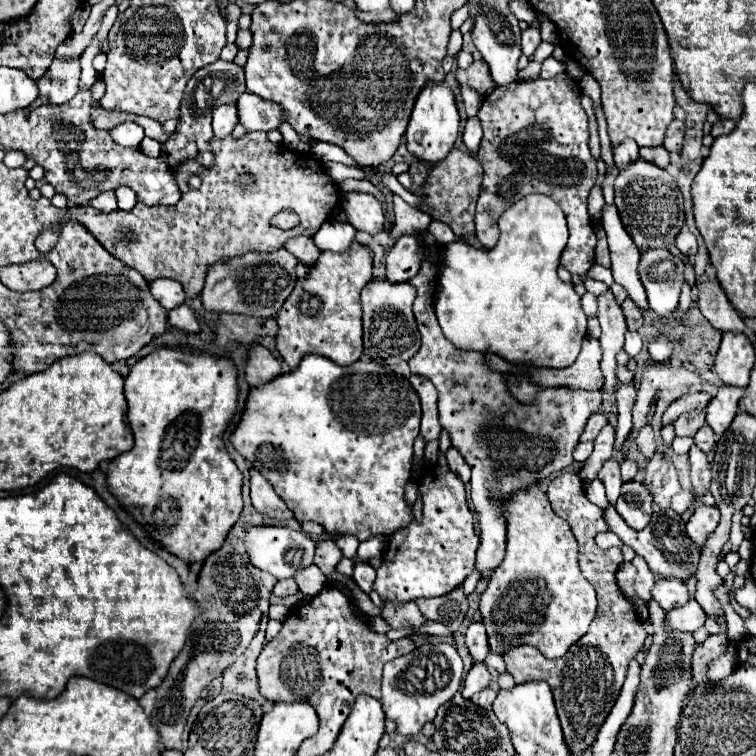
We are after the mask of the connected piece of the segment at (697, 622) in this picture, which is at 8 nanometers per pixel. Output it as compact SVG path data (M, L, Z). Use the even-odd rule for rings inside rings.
M690 600L688 604L684 604L680 608L672 608L670 612L666 612L664 626L666 626L666 630L696 632L700 626L704 626L704 620L706 620L706 614L700 608L700 604L696 600Z

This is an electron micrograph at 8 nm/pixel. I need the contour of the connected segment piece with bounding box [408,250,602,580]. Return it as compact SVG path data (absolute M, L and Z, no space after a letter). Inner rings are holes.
M442 250L434 254L426 254L420 272L410 280L410 284L416 288L416 300L414 300L414 318L418 322L418 330L422 334L422 348L420 352L408 362L412 374L428 378L436 390L438 390L438 408L440 408L440 424L448 430L452 446L460 450L468 466L472 468L472 502L476 506L476 512L480 516L480 548L476 556L476 570L480 572L482 580L490 578L490 574L498 568L498 564L504 558L506 550L506 522L502 518L500 500L506 500L516 490L528 488L534 482L540 482L548 478L550 474L556 474L564 468L568 468L574 458L574 446L580 440L580 434L586 426L588 416L594 412L600 412L602 408L602 392L588 392L588 390L570 390L570 388L544 388L538 392L538 398L532 406L520 404L506 388L506 376L488 370L484 356L478 352L466 352L456 348L444 334L434 314L434 296L436 296L436 282L440 274L440 254ZM498 478L504 478L504 490L498 486Z

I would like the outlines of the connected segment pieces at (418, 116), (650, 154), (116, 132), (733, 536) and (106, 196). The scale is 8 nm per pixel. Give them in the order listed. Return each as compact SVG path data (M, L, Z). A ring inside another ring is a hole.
M446 82L428 84L420 92L420 96L414 104L410 124L408 124L406 134L404 134L408 152L414 154L420 162L430 164L430 166L442 162L458 138L458 126L460 126L460 116L458 116L458 108L456 108L452 90L446 86Z
M658 146L658 148L640 148L640 156L644 160L652 160L654 164L660 164L660 168L668 166L668 150L664 146Z
M124 122L124 124L114 126L110 130L110 136L120 146L140 146L140 142L144 138L144 130L142 130L142 126L134 124L134 122Z
M742 510L736 512L732 517L732 527L729 542L732 544L732 550L736 551L744 540L741 530L741 519L743 517Z
M102 192L102 194L96 196L90 204L92 204L96 210L100 210L100 212L112 212L112 210L118 208L118 204L116 204L116 194L114 194L114 192Z

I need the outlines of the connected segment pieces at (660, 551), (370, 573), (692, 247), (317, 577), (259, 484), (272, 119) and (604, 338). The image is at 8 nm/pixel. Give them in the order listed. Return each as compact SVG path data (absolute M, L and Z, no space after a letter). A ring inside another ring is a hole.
M608 504L604 508L604 520L608 524L608 530L614 532L638 556L642 556L648 562L652 572L660 572L662 576L682 576L682 580L688 580L696 572L698 560L700 560L700 550L688 540L686 524L684 524L684 520L674 510L656 512L652 516L650 524L644 530L640 530L640 532L628 528L628 524L624 524L622 516L616 512L616 508L612 504Z
M356 560L356 562L354 562L354 574L352 574L352 578L360 584L360 588L364 588L364 590L370 594L370 590L372 590L372 582L374 582L374 578L376 578L376 570L374 570L368 562ZM364 580L368 580L368 586L362 584Z
M684 226L684 228L680 230L680 234L676 236L676 246L678 246L678 250L680 250L684 256L692 258L692 256L696 254L696 236Z
M310 564L308 568L300 570L298 576L294 576L300 592L308 594L308 596L316 596L324 586L326 586L326 576L320 572L320 568L316 564Z
M250 468L250 496L254 508L262 514L268 514L270 518L288 520L294 516L292 510L284 504L284 500L276 496L272 484L256 468Z
M244 92L238 98L238 116L246 130L270 132L278 130L278 126L284 122L284 112L278 104L260 100L260 96L252 96L250 92Z
M610 288L598 296L598 320L600 320L600 328L602 328L600 344L602 344L602 352L604 352L604 360L602 360L602 372L606 378L604 390L614 392L614 388L618 388L616 352L624 346L626 320L624 320L624 312L622 312L620 304L616 302Z

